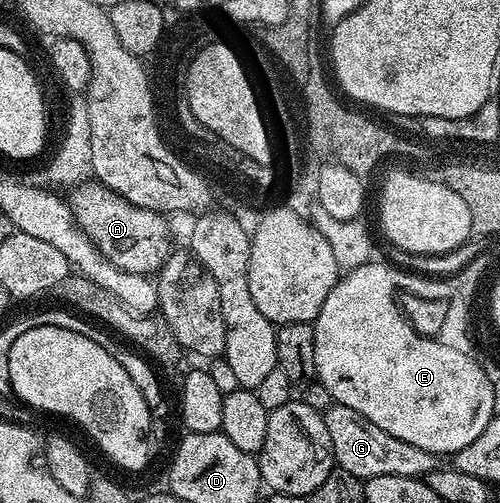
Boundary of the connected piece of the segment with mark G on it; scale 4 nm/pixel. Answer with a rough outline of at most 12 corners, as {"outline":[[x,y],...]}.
{"outline":[[334,404],[324,414],[336,468],[360,479],[424,478],[439,468],[371,419]]}

